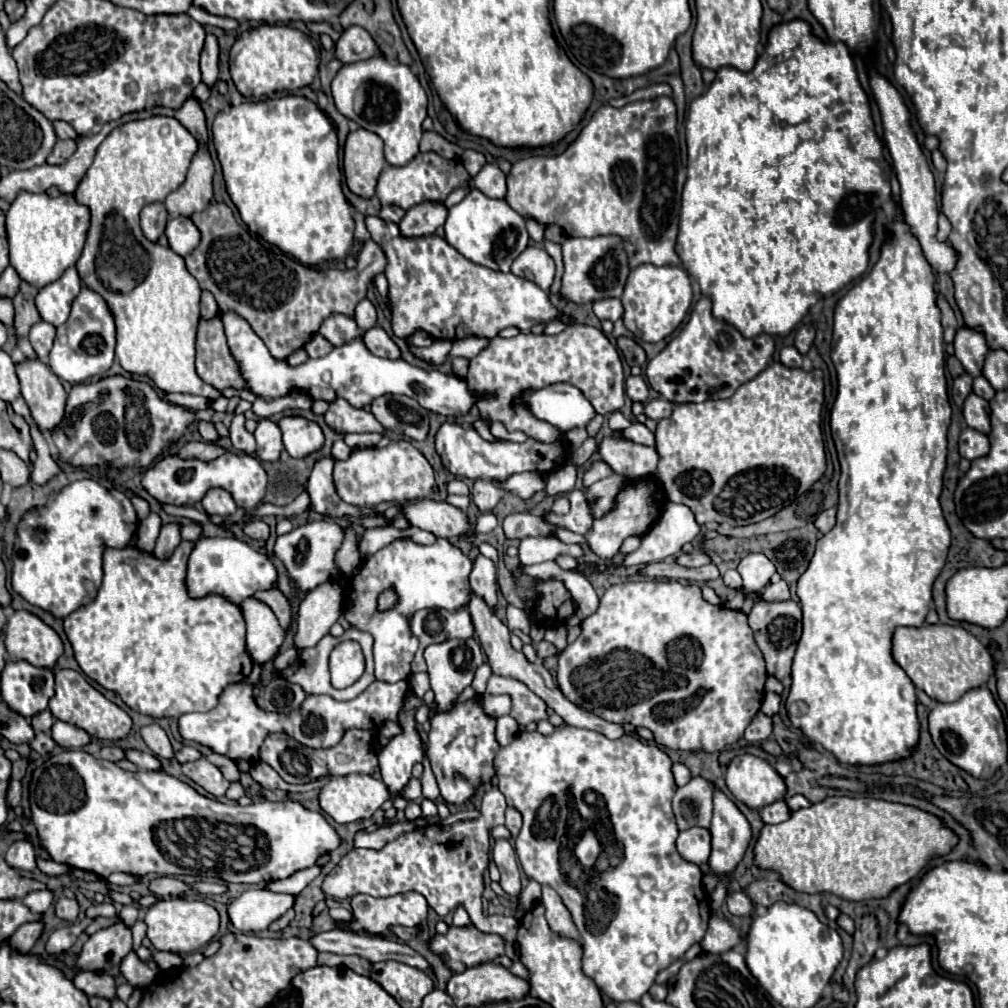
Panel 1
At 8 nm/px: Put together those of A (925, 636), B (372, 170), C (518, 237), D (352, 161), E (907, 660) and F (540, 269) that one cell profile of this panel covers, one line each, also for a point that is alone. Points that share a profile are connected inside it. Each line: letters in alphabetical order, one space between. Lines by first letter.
A E
B D
C
F

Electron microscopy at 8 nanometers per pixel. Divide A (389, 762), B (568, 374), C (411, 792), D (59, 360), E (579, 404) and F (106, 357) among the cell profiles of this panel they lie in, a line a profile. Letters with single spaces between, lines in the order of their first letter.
A
B
C
D F
E

